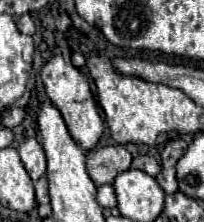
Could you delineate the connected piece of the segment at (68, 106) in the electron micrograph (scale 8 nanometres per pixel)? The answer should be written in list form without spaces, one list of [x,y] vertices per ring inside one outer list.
[[[55,56],[51,58],[43,70],[41,70],[41,80],[45,84],[45,92],[47,92],[47,98],[61,110],[63,114],[63,120],[69,128],[69,134],[73,136],[73,140],[83,148],[83,150],[93,150],[103,134],[103,120],[99,116],[99,110],[97,110],[97,104],[93,100],[93,94],[91,94],[91,88],[89,88],[89,82],[87,78],[71,64],[67,64],[61,56]]]

